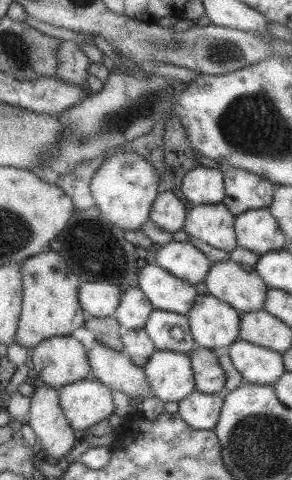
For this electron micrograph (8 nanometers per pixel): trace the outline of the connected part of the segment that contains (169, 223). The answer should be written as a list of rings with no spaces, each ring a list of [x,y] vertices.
[[[160,190],[151,204],[148,220],[169,233],[182,230],[185,222],[185,207],[171,191],[161,193]]]

